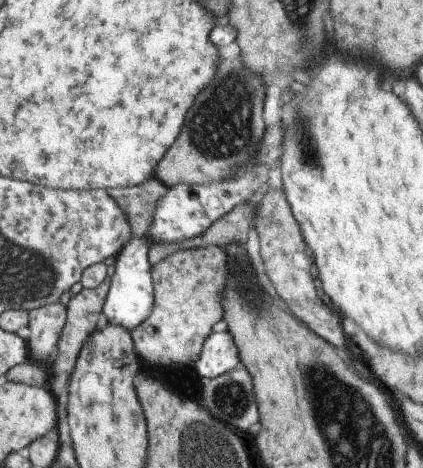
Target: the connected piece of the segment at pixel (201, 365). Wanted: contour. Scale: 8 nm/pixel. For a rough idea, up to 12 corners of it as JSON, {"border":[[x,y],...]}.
{"border":[[211,332],[193,368],[204,381],[240,365],[232,334]]}

